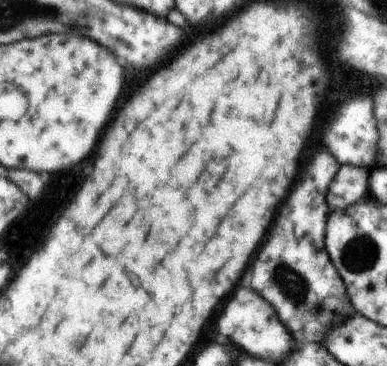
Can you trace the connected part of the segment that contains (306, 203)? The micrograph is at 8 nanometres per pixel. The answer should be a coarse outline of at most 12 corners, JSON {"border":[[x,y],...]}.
{"border":[[310,157],[262,241],[250,287],[297,343],[354,317],[326,253],[341,164]]}

